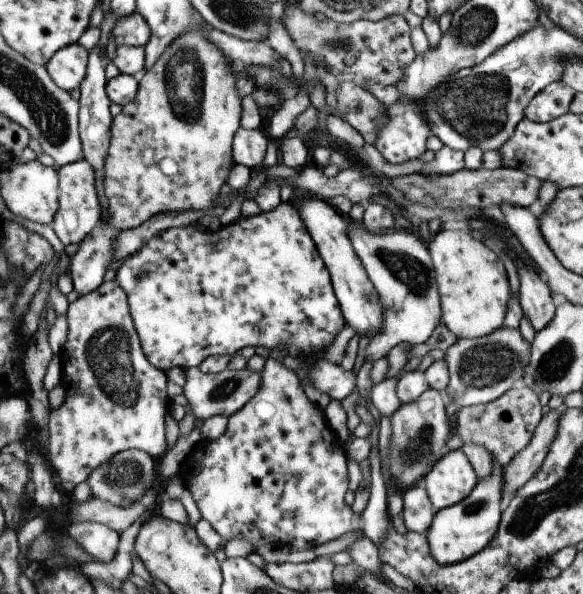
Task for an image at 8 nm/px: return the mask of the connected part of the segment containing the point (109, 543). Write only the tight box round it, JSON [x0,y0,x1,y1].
[65,522,121,562]

